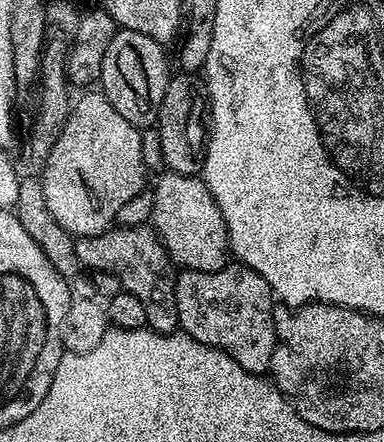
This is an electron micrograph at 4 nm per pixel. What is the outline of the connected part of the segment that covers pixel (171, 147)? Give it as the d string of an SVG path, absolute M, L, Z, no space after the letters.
M196 74L173 75L166 86L154 132L160 135L160 156L169 172L200 176L204 171L204 154L210 135L210 101L205 85Z

